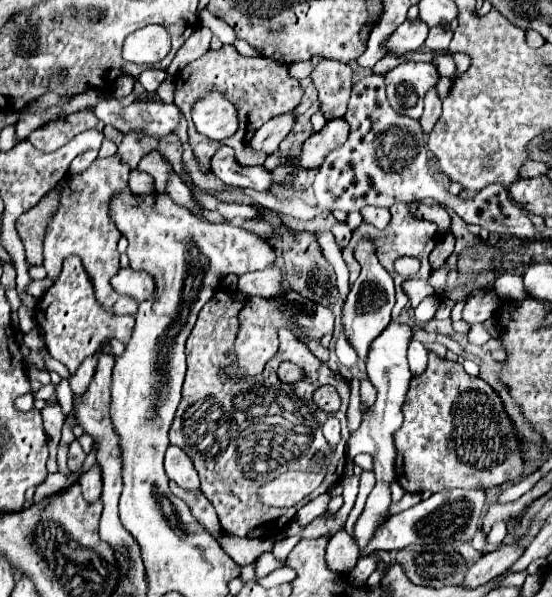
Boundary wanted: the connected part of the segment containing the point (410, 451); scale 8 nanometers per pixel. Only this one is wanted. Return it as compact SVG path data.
M429 351L427 369L409 383L403 415L405 421L395 433L395 447L397 481L405 491L437 493L453 487L491 489L521 477L521 439L515 435L515 425L505 413L501 397L481 377L467 375L461 363Z

